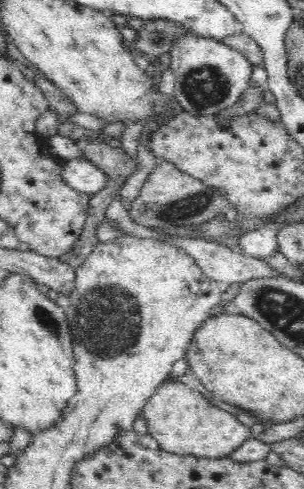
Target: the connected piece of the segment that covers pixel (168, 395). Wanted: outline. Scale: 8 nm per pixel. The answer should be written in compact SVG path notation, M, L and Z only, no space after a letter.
M165 380L159 384L157 391L154 391L142 407L142 415L147 422L148 433L165 451L176 454L225 457L253 437L250 427L239 422L233 414L211 404L197 390L174 380Z

